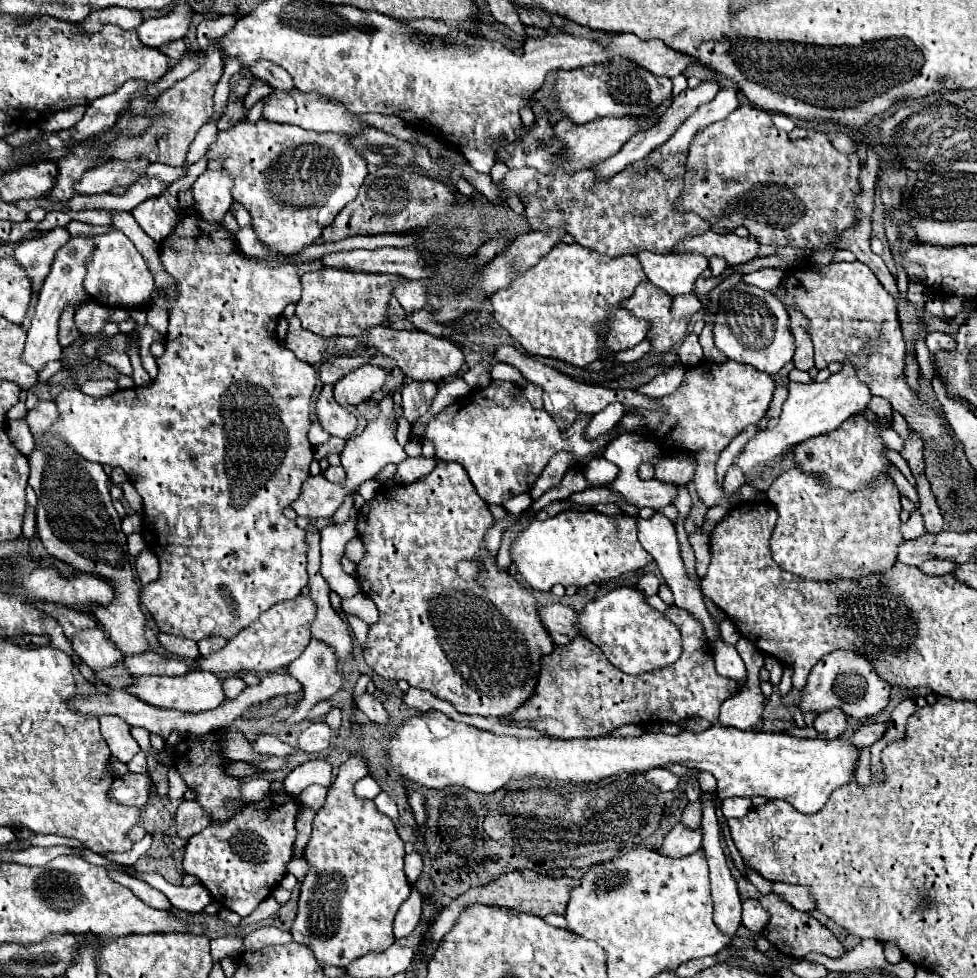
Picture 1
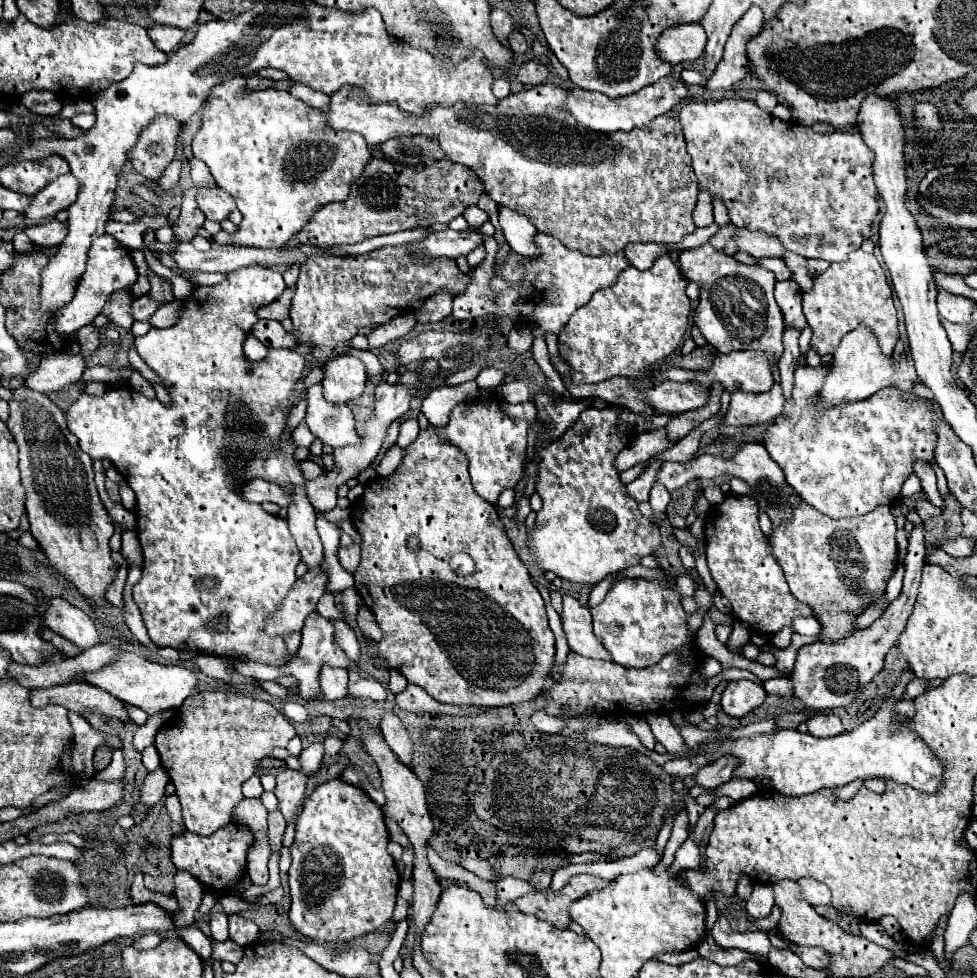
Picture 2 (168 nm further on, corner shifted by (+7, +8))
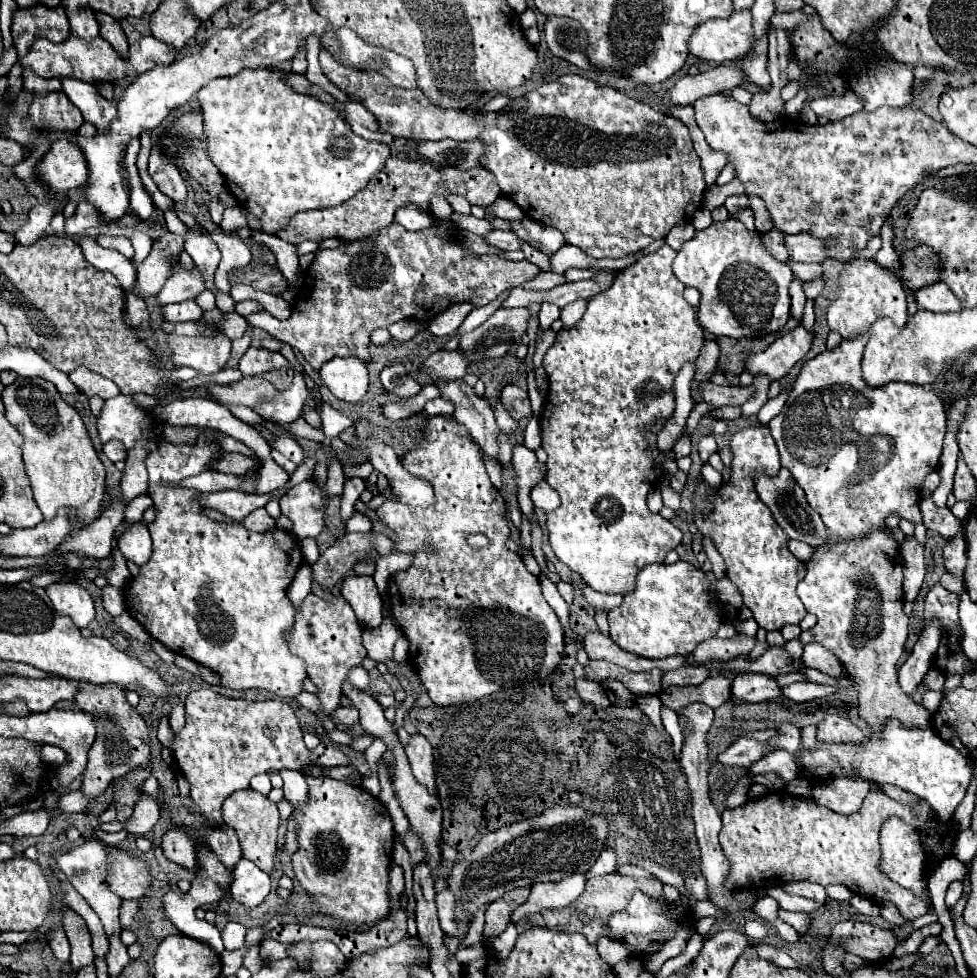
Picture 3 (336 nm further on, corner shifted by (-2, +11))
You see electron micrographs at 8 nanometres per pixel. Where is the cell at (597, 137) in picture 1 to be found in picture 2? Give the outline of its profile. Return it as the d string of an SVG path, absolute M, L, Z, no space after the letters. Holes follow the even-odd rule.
M666 76L664 80L658 80L656 84L650 84L648 88L642 88L636 94L630 94L628 98L618 98L618 100L610 100L602 94L594 94L594 92L584 92L582 88L568 88L568 98L566 98L566 110L570 112L570 116L576 118L578 124L590 128L590 130L600 130L602 134L612 134L618 130L632 130L636 126L644 126L650 120L654 120L660 114L670 112L684 96L686 96L688 88L684 86L684 82L674 80L672 76Z

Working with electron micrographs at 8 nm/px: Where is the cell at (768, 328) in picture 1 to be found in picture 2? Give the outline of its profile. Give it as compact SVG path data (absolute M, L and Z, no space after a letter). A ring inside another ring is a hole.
M710 244L682 250L680 266L688 280L696 280L700 284L700 306L696 308L694 322L706 342L724 354L732 350L764 352L772 364L774 381L780 383L776 364L784 354L784 318L774 300L774 274L760 266L740 264L732 256L726 256L722 250L716 250Z

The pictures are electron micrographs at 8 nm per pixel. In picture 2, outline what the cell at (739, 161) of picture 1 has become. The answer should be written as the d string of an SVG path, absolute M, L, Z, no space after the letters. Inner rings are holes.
M722 98L718 102L688 102L680 110L680 122L684 130L684 138L688 144L688 154L692 156L692 170L698 174L698 184L700 190L708 190L712 196L722 198L724 206L728 208L730 220L736 226L744 226L748 230L764 230L770 236L780 238L786 250L792 250L804 258L820 258L828 262L842 262L850 252L858 250L864 240L870 238L870 224L874 222L874 216L878 214L878 190L872 180L872 152L864 144L858 128L852 128L850 132L834 132L834 134L816 134L808 126L800 126L796 122L782 122L774 118L772 114L764 112L754 100L744 100L744 98Z

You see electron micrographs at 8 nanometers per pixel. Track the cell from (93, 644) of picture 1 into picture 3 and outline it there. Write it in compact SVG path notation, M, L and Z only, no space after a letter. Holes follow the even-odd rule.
M73 581L53 583L45 591L47 591L53 607L59 613L69 615L79 629L87 629L89 623L95 619L93 599L91 599L89 591L83 589L81 585L77 585Z

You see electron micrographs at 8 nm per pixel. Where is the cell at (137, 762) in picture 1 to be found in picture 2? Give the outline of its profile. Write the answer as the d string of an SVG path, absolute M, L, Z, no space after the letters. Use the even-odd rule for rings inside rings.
M114 750L114 758L112 758L112 764L102 770L100 774L96 774L96 778L104 778L104 780L116 780L116 778L122 778L126 772L126 762L124 762L124 754L122 750Z

